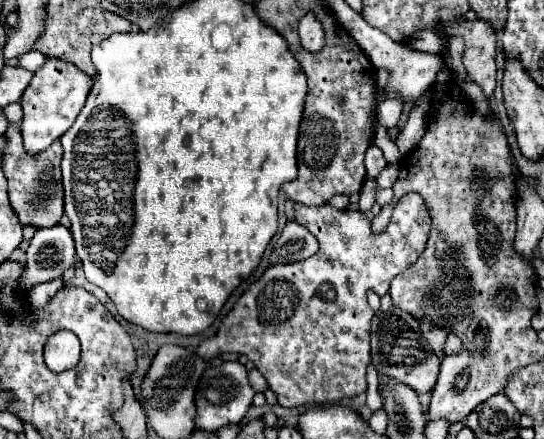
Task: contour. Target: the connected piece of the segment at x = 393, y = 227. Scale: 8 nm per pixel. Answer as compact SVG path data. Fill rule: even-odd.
M411 192L397 202L391 222L381 234L371 232L371 222L365 214L357 210L333 210L329 204L319 208L295 206L295 222L305 226L319 240L319 252L307 260L287 264L281 270L265 270L265 274L239 296L237 304L221 320L219 332L213 338L205 338L195 352L203 360L213 360L223 354L247 356L263 374L281 406L327 404L339 402L341 398L353 398L367 390L365 374L371 362L369 328L373 310L367 304L367 292L373 290L379 296L385 296L391 280L417 262L427 244L431 216L427 214L423 198Z

